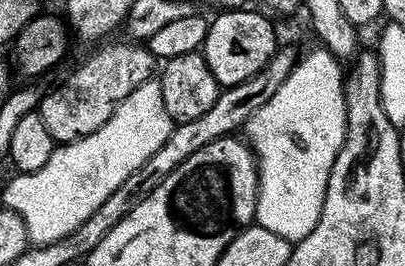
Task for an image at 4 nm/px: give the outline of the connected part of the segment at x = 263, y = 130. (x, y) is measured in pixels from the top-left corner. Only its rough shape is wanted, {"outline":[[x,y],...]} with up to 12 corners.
{"outline":[[302,55],[245,124],[255,222],[293,244],[347,131],[340,59]]}

